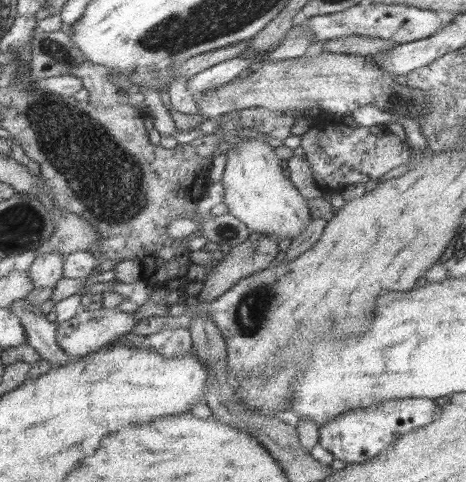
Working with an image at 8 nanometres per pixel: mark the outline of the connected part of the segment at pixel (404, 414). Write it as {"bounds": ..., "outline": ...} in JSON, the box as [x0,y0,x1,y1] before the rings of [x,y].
{"bounds":[319,398,440,464],"outline":[[[429,398],[388,399],[374,406],[348,409],[319,426],[319,443],[338,460],[360,464],[382,453],[398,438],[419,426],[426,426],[439,417],[440,405]]]}

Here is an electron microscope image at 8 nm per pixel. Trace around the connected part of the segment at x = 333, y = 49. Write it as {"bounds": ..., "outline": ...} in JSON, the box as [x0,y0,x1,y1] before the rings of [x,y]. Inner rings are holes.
{"bounds":[324,36,397,57],"outline":[[[343,36],[333,38],[324,44],[324,51],[334,54],[360,55],[370,57],[378,52],[389,50],[397,44],[383,38],[372,38],[369,36]]]}

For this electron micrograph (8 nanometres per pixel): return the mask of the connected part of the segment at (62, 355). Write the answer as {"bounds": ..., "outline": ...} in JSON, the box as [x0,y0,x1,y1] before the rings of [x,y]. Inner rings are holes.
{"bounds":[17,308,72,367],"outline":[[[31,308],[17,310],[17,313],[28,339],[27,344],[38,352],[41,360],[45,360],[51,367],[60,367],[72,360],[56,341],[59,325],[57,322],[49,322],[45,314],[36,316]]]}

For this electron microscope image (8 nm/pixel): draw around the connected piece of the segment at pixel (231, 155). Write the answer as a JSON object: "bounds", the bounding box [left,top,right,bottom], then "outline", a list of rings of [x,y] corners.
{"bounds":[221,138,313,242],"outline":[[[269,138],[262,140],[242,141],[232,139],[232,147],[226,152],[226,166],[221,179],[222,191],[225,192],[223,201],[230,214],[233,214],[238,220],[241,220],[251,231],[271,236],[276,242],[282,238],[294,239],[313,221],[313,214],[309,207],[307,198],[304,197],[294,185],[290,178],[284,176],[285,161],[278,158],[275,153],[276,143]]]}

